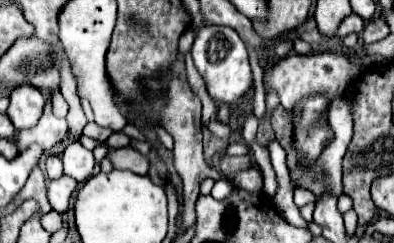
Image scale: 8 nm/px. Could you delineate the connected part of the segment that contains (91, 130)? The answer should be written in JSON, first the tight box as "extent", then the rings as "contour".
{"extent":[85,122,111,142],"contour":[[[89,122],[89,124],[85,126],[85,136],[91,136],[91,138],[95,138],[95,140],[99,140],[99,142],[105,142],[105,140],[111,136],[111,130],[105,130],[105,128],[97,126],[95,122]]]}

